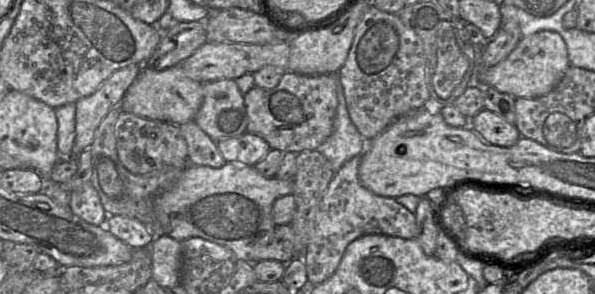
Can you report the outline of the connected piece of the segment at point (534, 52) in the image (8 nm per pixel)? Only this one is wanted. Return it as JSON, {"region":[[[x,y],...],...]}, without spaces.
{"region":[[[543,30],[522,37],[511,53],[495,66],[478,68],[473,84],[493,87],[515,98],[534,99],[553,90],[569,66],[568,50],[563,38],[557,32]]]}

